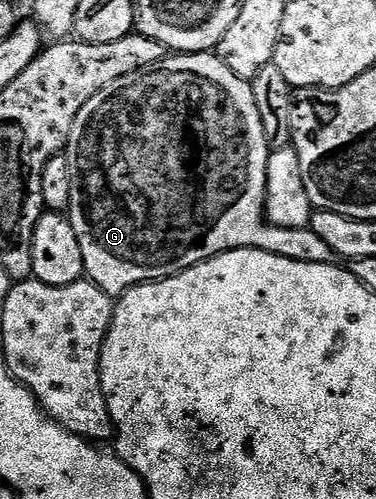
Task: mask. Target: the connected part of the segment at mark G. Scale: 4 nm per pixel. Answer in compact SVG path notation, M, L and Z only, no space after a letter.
M178 52L163 58L155 66L132 72L108 84L108 88L96 92L96 96L92 96L92 100L88 100L84 108L80 108L80 116L76 116L76 124L72 124L72 132L68 136L68 144L64 151L68 168L72 172L72 200L68 217L76 232L76 240L80 240L80 252L84 252L85 277L106 294L121 296L133 286L143 286L146 282L158 282L161 278L170 278L229 250L263 250L297 262L333 263L336 255L324 240L320 240L320 236L306 230L280 228L266 221L266 181L270 152L264 124L260 120L260 108L256 108L253 85L247 79L236 76L236 72L232 72L232 68L228 68L228 64L224 64L217 53Z

